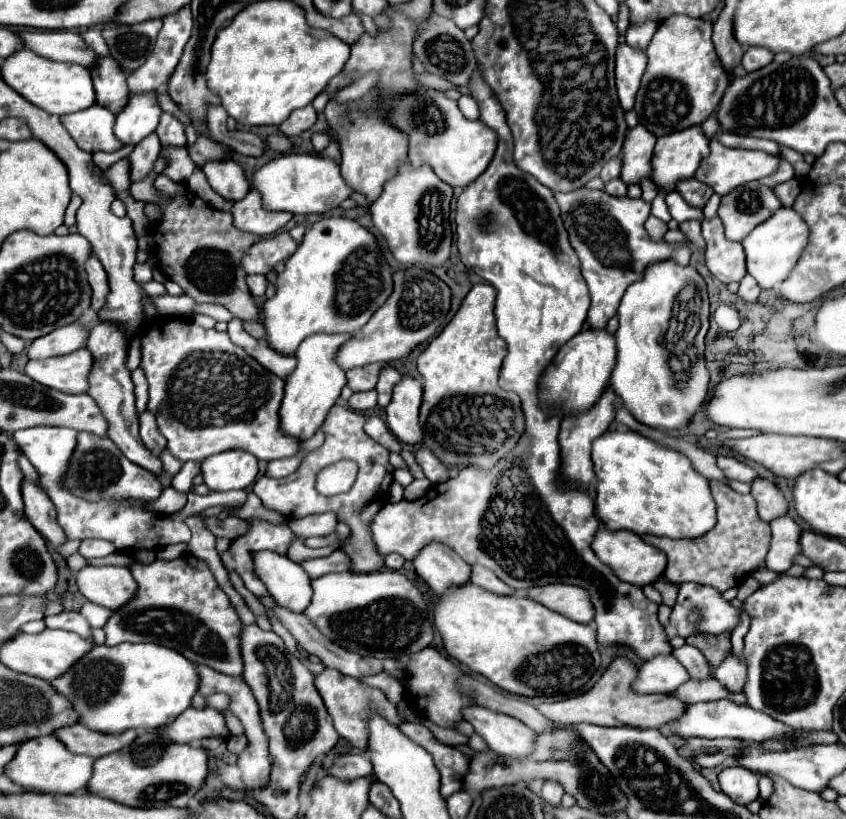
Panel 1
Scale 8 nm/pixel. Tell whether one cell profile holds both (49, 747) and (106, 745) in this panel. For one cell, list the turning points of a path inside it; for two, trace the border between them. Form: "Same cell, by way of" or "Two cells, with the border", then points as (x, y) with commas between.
Two cells, with the border (53, 735), (72, 754), (86, 755), (94, 759)

